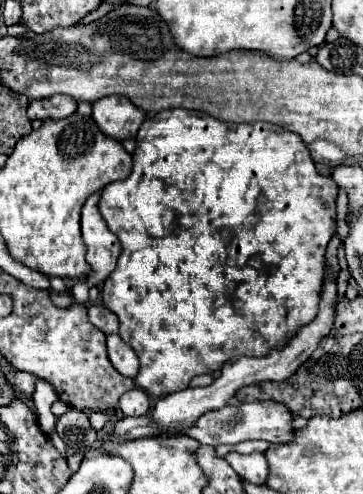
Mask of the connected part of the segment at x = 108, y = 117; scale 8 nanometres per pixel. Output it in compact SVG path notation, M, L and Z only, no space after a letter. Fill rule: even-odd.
M105 96L93 104L93 120L101 132L115 140L135 138L145 114L135 108L125 96Z

